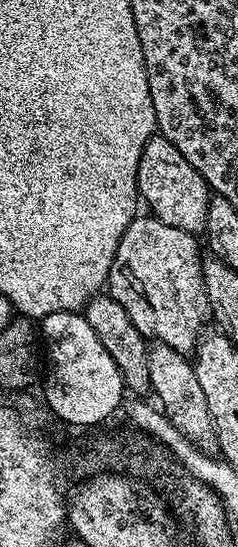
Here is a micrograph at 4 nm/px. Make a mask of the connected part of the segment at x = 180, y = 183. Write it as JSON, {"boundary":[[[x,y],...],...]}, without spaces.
{"boundary":[[[154,135],[147,147],[143,147],[143,155],[139,155],[137,195],[144,208],[146,205],[149,208],[146,210],[167,223],[167,227],[179,227],[179,231],[194,235],[204,234],[211,187],[166,137]]]}

